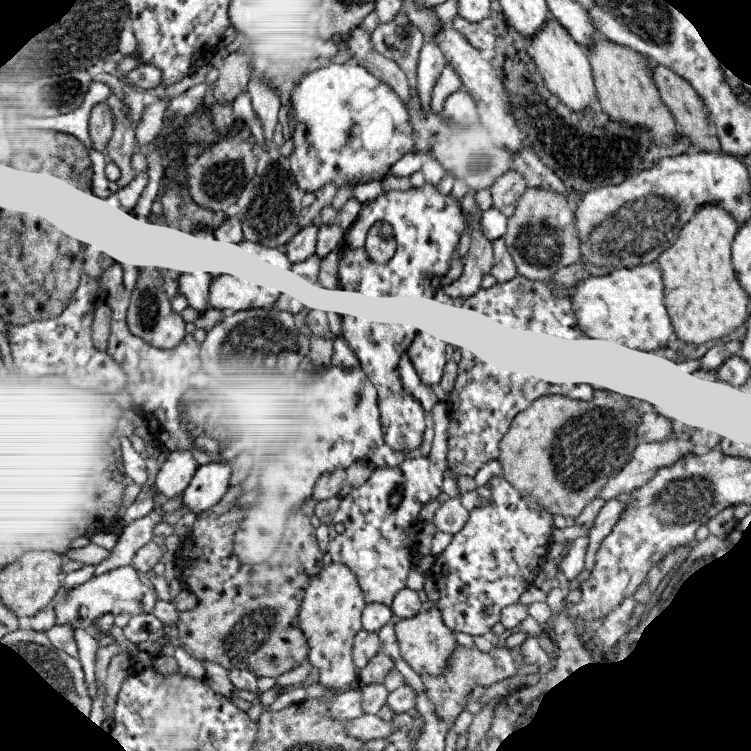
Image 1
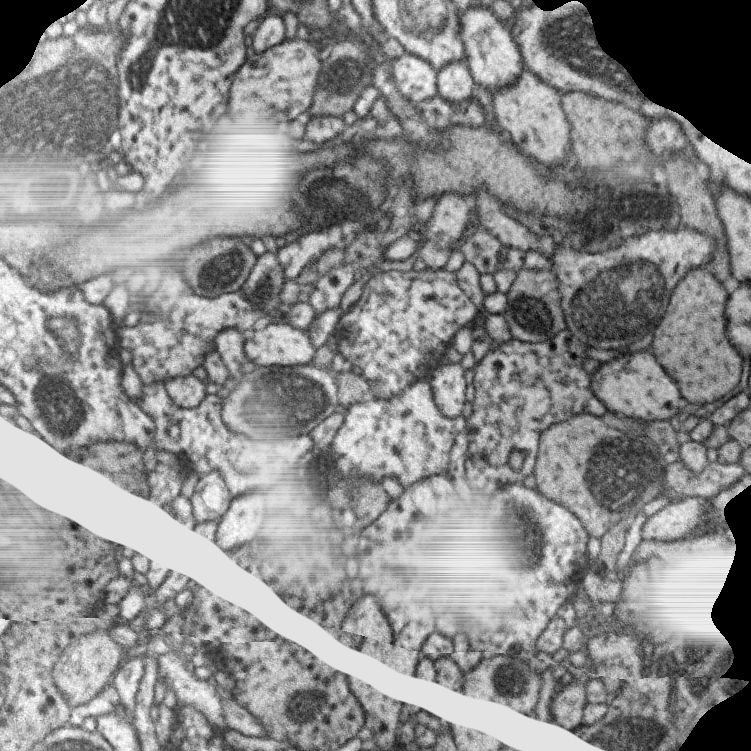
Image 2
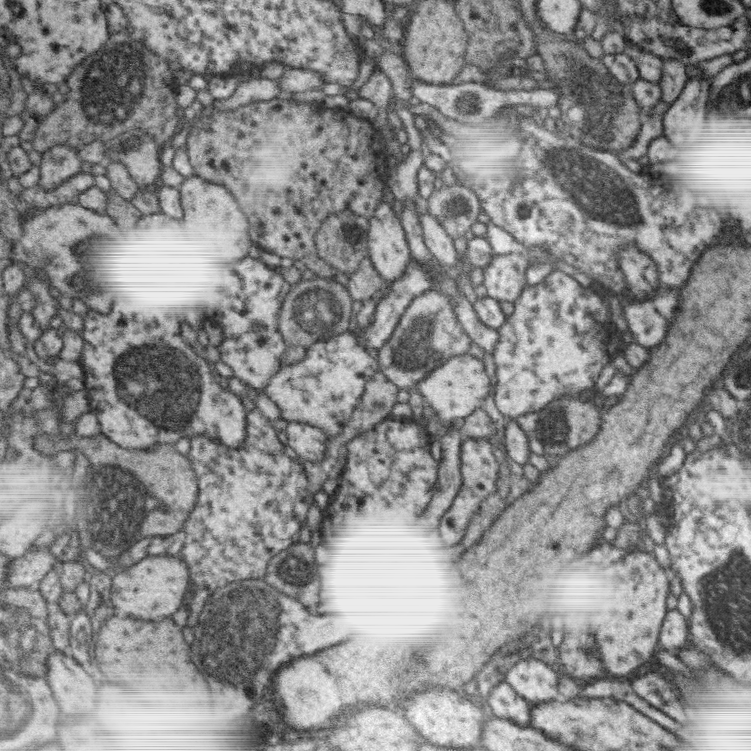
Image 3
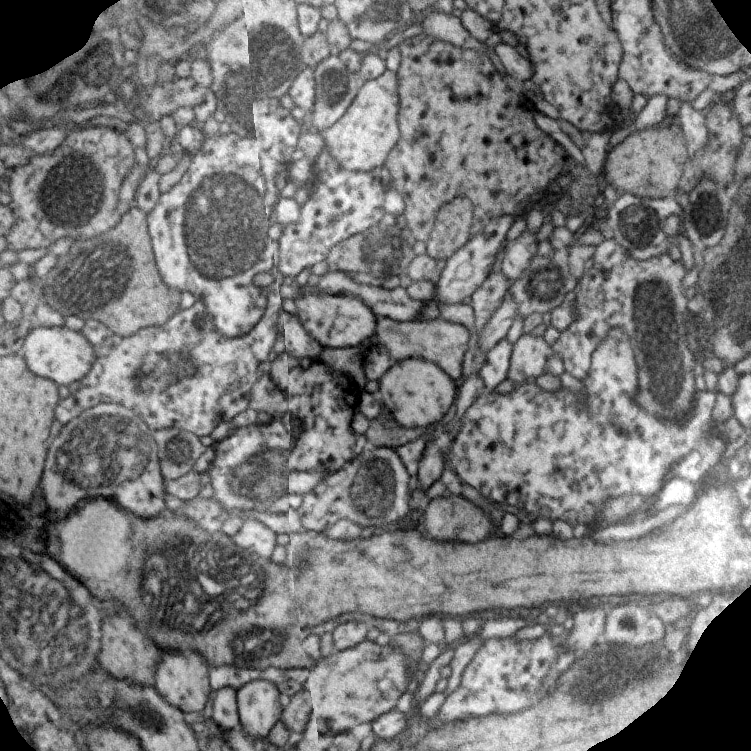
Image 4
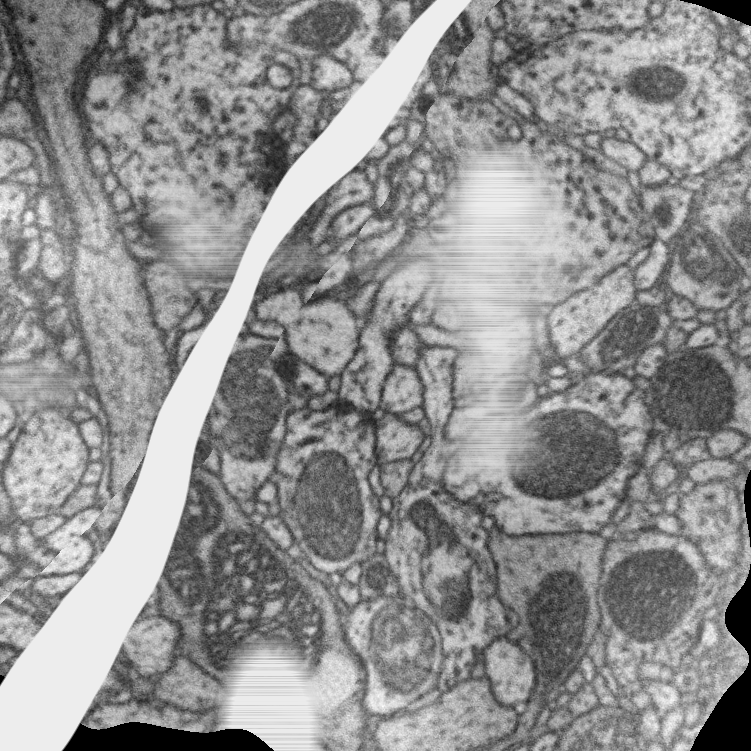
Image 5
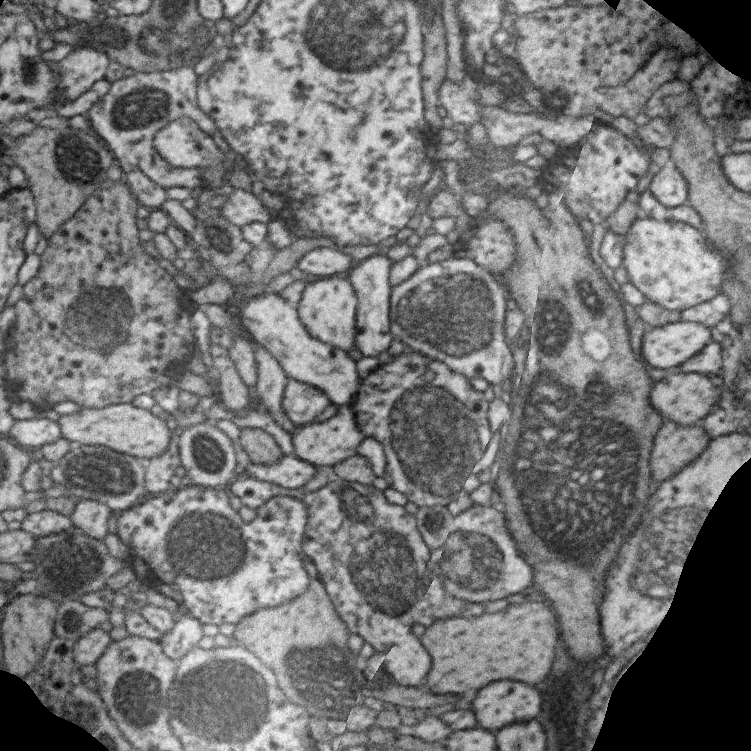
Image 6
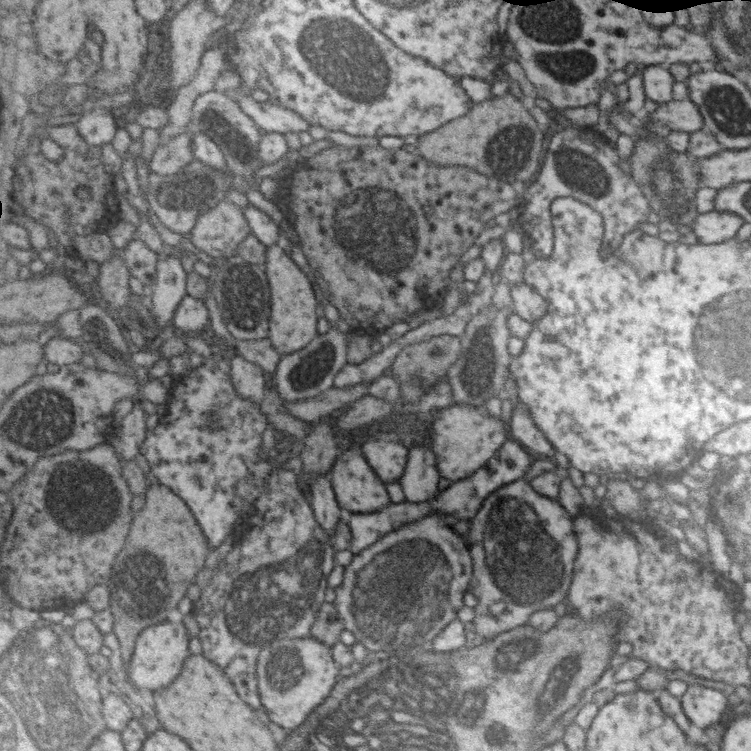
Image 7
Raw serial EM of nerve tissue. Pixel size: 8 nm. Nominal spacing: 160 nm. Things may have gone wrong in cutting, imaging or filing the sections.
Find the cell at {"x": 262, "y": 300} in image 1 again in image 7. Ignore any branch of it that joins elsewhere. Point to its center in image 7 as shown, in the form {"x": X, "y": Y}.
{"x": 464, "y": 440}

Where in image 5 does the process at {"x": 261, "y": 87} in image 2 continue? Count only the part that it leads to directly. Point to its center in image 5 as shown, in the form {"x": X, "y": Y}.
{"x": 46, "y": 466}

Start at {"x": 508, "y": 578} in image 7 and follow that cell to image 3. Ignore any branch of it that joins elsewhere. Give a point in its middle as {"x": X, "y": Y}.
{"x": 480, "y": 467}

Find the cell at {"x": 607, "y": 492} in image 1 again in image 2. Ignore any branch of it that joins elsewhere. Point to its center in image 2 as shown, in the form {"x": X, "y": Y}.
{"x": 679, "y": 481}

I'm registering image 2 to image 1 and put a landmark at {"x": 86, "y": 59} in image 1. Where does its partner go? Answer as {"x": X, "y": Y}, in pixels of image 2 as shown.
{"x": 74, "y": 157}

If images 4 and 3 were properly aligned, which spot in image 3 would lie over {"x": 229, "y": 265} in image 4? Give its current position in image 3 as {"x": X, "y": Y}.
{"x": 193, "y": 410}

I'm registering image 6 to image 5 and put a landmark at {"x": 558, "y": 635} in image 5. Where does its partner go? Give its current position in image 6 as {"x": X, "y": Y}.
{"x": 320, "y": 680}

